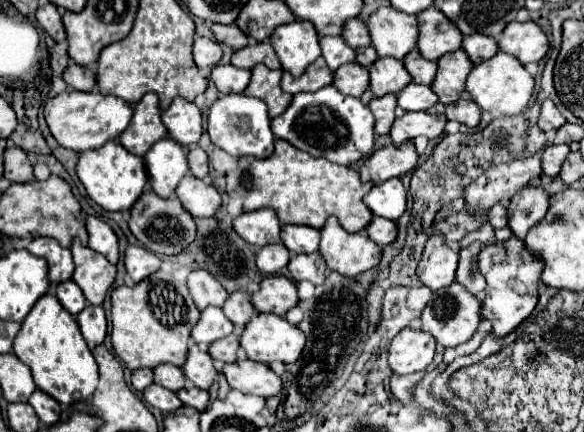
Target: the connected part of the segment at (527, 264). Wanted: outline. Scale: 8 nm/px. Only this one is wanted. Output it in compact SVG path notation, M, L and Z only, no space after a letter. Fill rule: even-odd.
M510 237L508 241L498 241L494 245L488 245L478 255L478 271L486 279L484 299L480 315L482 319L492 321L492 335L494 337L506 337L512 333L524 319L528 319L538 303L538 283L540 283L540 265L538 259L534 259L528 249L524 249L524 243L516 237Z

